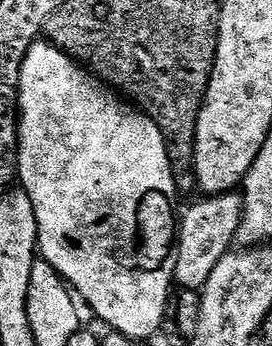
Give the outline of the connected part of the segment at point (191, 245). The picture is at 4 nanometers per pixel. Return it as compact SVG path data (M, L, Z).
M237 192L216 193L201 198L186 214L181 214L177 226L175 282L184 289L201 291L208 283L208 275L216 271L216 263L225 253L231 252L238 236L238 228L242 222L242 198Z

